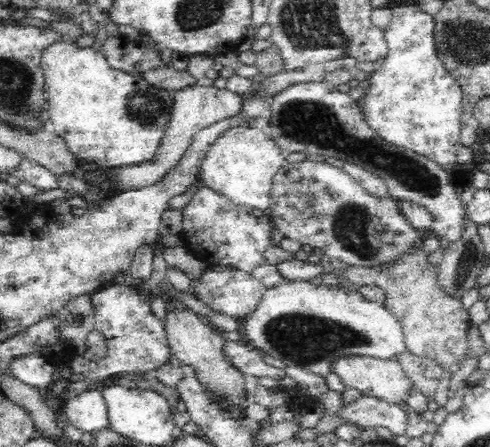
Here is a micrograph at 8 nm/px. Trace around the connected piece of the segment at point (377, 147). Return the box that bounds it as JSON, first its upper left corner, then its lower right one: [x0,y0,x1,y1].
[267,80,467,243]

